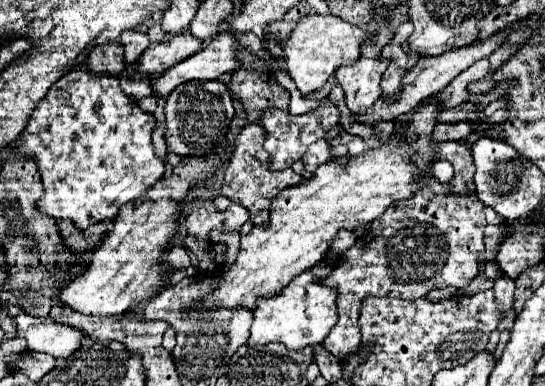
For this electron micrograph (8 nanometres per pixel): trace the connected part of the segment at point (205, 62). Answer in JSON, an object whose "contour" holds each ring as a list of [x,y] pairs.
{"contour":[[[222,31],[220,35],[216,35],[216,39],[210,39],[210,43],[196,55],[176,63],[176,67],[164,71],[160,77],[150,79],[150,87],[156,97],[166,99],[180,83],[194,79],[218,79],[222,73],[230,73],[240,67],[240,63],[236,63],[236,49],[238,43],[234,35],[230,35],[230,31]]]}

